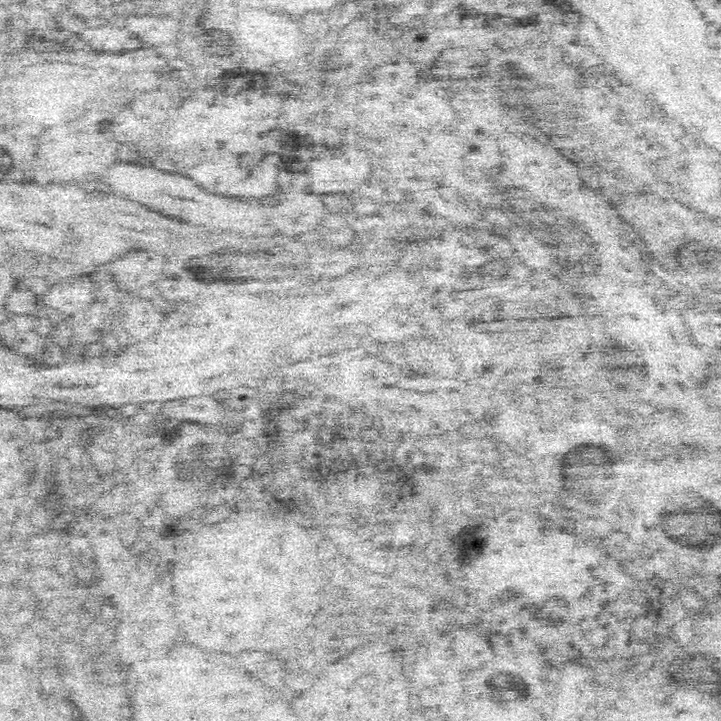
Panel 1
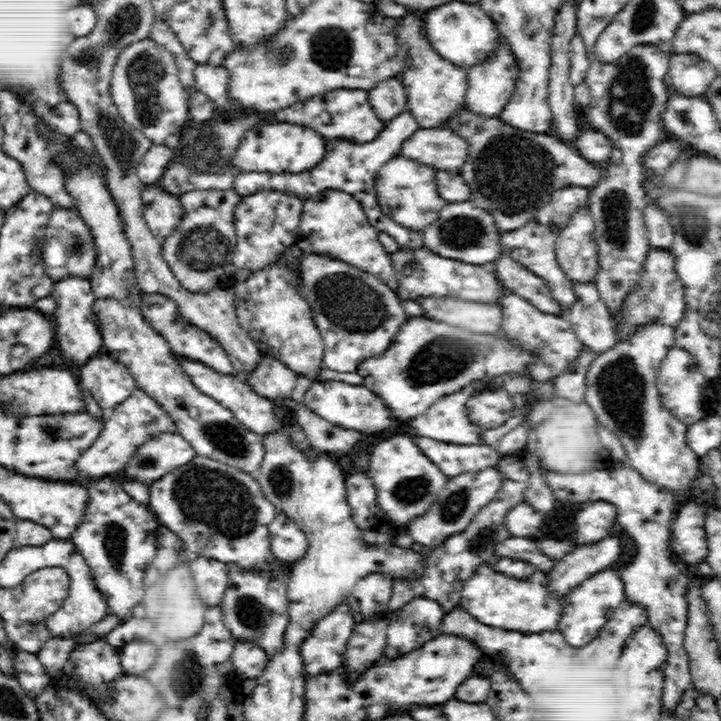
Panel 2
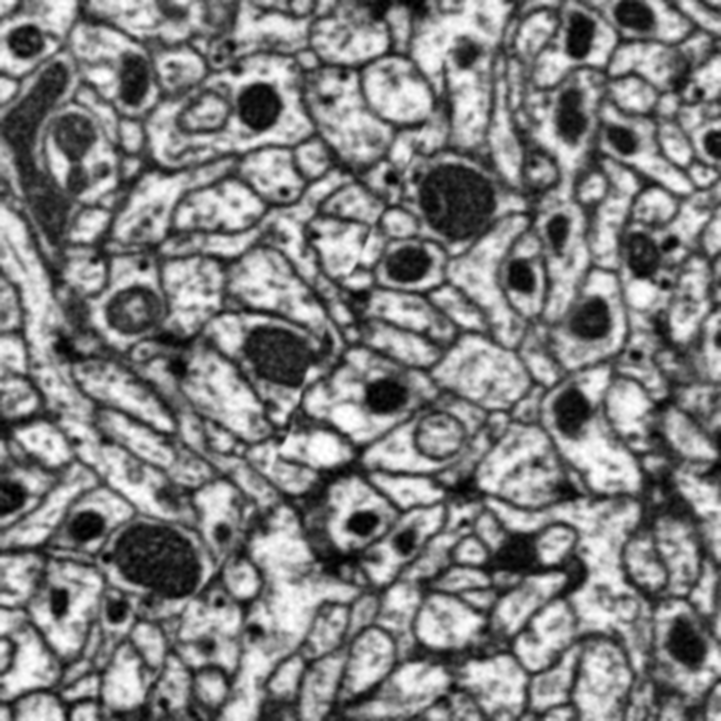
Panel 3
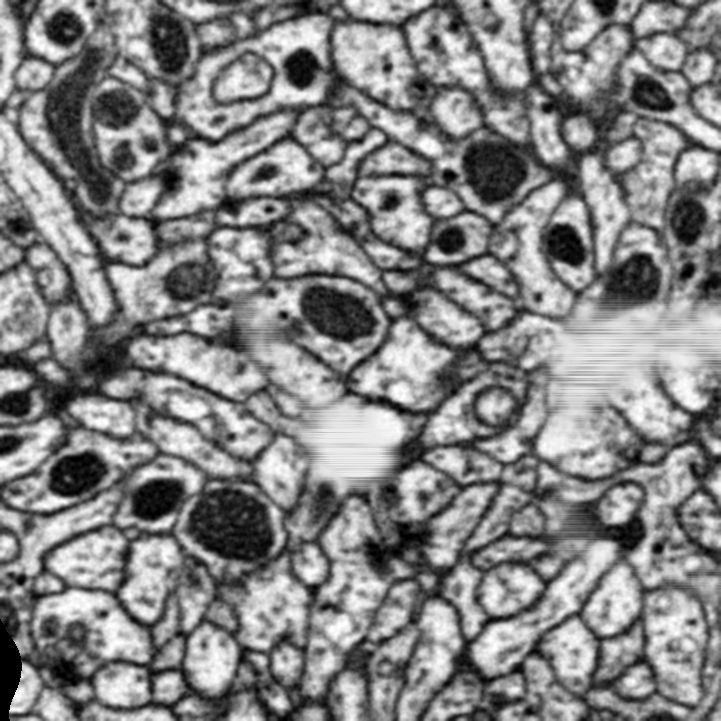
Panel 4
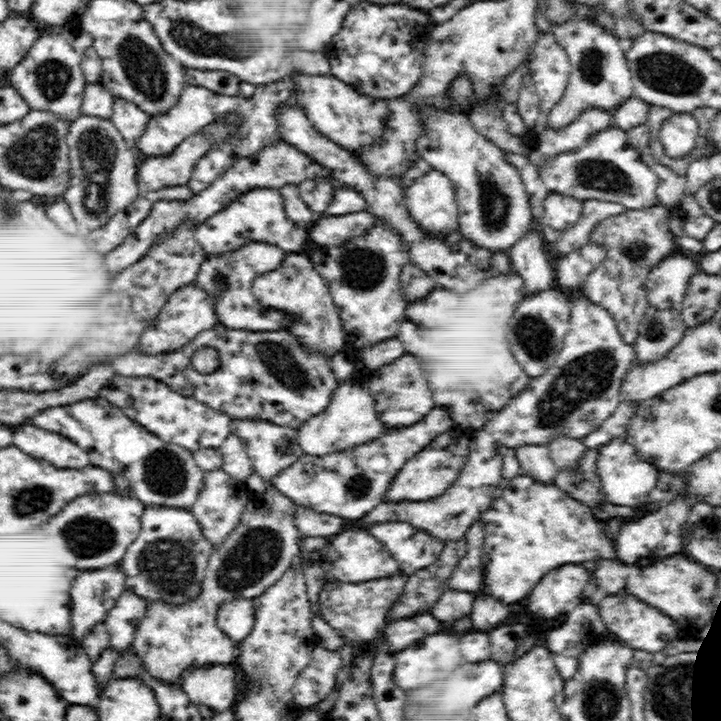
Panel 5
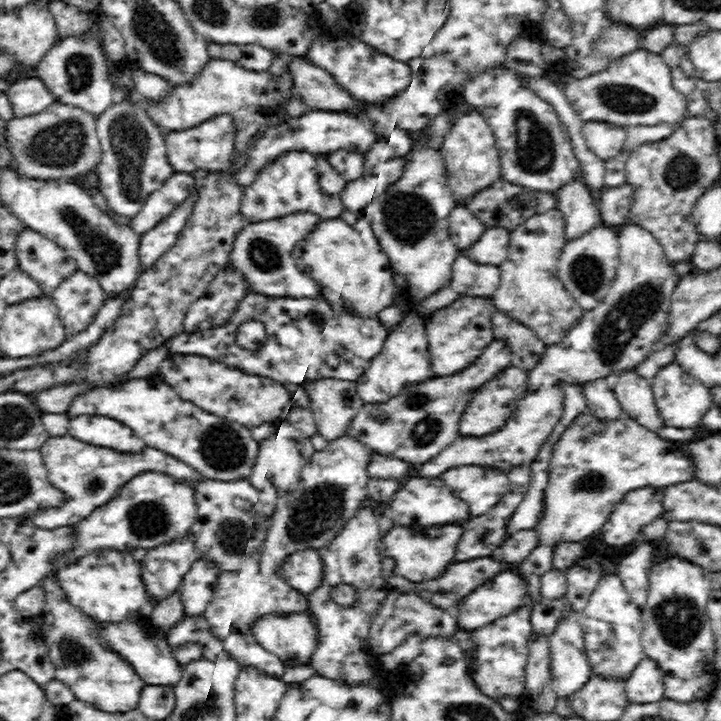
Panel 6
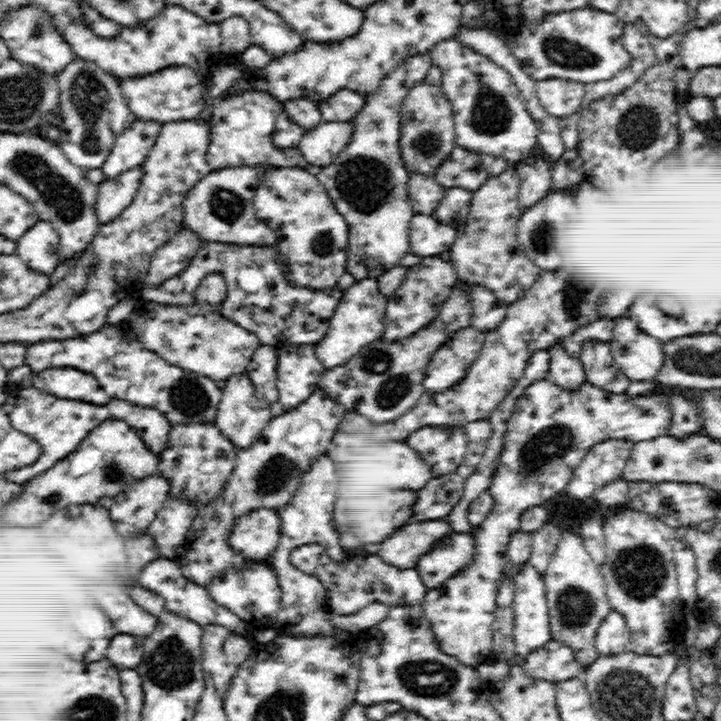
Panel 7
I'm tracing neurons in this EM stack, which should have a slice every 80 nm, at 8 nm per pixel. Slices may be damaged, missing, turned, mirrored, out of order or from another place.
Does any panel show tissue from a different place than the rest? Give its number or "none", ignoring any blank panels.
1

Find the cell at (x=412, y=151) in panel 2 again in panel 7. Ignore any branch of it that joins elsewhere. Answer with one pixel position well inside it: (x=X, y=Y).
(x=321, y=146)

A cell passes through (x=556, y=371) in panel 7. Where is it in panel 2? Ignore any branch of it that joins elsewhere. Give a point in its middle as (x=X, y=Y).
(x=552, y=337)

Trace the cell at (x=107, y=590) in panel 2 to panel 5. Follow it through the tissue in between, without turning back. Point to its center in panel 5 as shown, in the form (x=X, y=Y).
(x=94, y=592)

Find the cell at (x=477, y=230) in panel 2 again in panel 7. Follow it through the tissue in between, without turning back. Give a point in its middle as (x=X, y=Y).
(x=457, y=203)

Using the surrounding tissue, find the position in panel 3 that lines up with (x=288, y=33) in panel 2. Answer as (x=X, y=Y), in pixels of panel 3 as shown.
(x=215, y=91)

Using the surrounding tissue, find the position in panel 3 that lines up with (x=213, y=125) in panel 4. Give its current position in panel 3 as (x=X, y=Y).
(x=168, y=158)

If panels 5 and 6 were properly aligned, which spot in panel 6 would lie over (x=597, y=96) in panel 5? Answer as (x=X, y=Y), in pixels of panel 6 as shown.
(x=629, y=21)

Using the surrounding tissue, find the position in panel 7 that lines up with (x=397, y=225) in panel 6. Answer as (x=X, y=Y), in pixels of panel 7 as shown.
(x=354, y=185)

